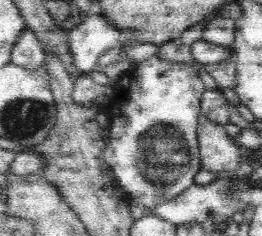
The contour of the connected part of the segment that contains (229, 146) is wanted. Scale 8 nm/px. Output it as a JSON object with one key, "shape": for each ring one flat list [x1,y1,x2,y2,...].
{"shape":[[201,114,198,120,197,127,198,146,200,155,200,168,206,172,217,173,217,175,226,175,237,171,240,168,240,162,243,160,239,146,237,146,235,139,229,137,225,127,209,121,205,115]]}

